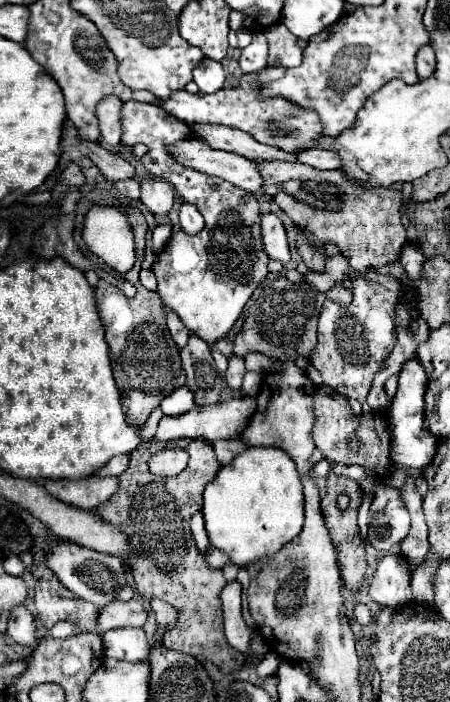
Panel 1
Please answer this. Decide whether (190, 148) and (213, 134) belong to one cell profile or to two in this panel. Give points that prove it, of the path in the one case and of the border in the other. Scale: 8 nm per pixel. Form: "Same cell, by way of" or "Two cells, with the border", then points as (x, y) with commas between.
Two cells, with the border (195, 137), (207, 142), (207, 145), (213, 149), (237, 153), (237, 155), (256, 162)

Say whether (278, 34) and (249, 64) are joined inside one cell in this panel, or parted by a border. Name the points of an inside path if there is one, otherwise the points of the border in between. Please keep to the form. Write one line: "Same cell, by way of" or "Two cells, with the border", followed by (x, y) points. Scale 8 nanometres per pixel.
Two cells, with the border (262, 31), (265, 34), (265, 37), (267, 38), (269, 44), (268, 66)

